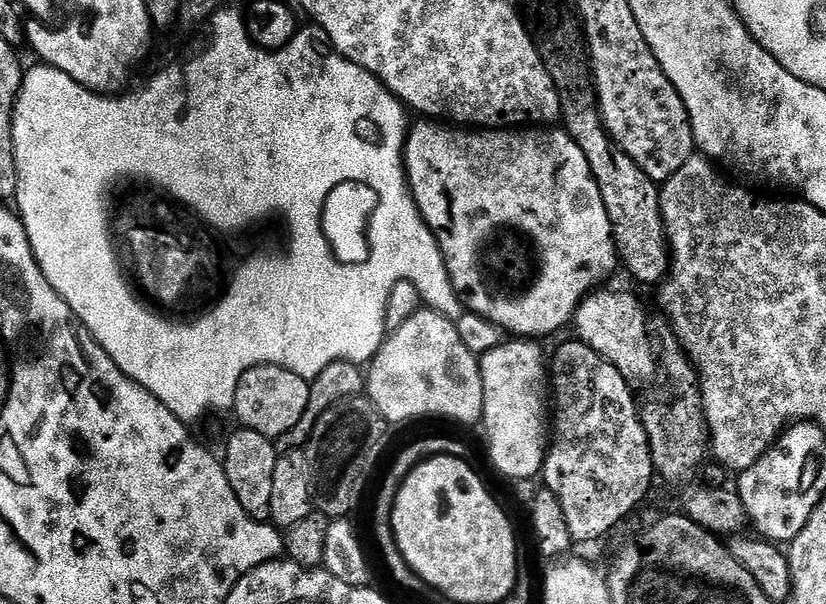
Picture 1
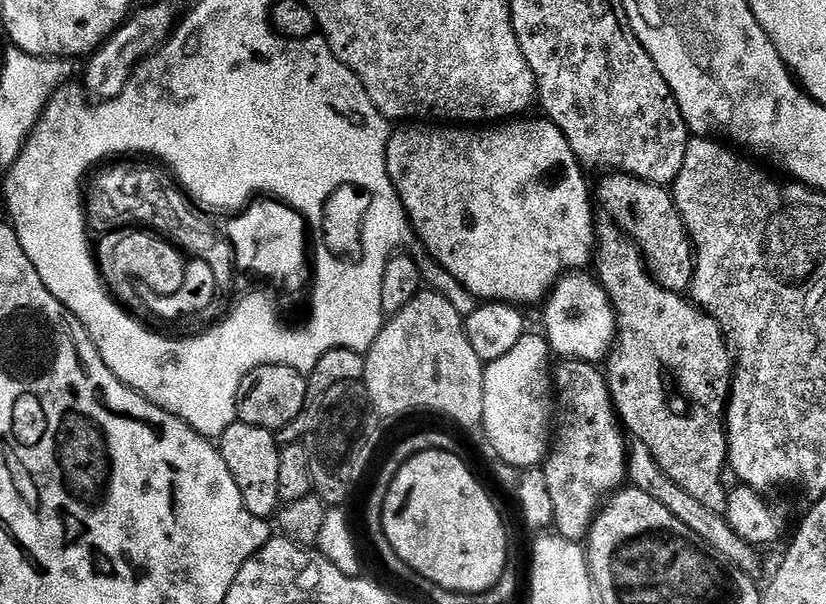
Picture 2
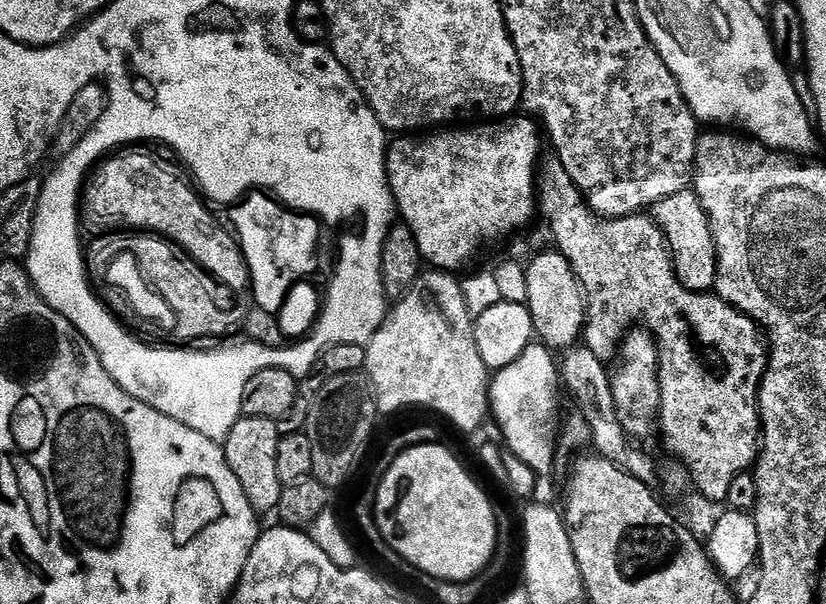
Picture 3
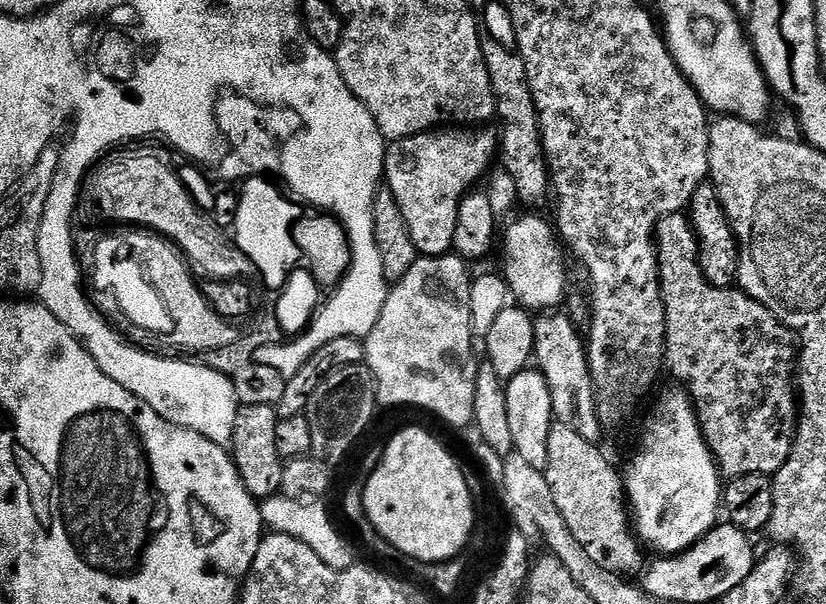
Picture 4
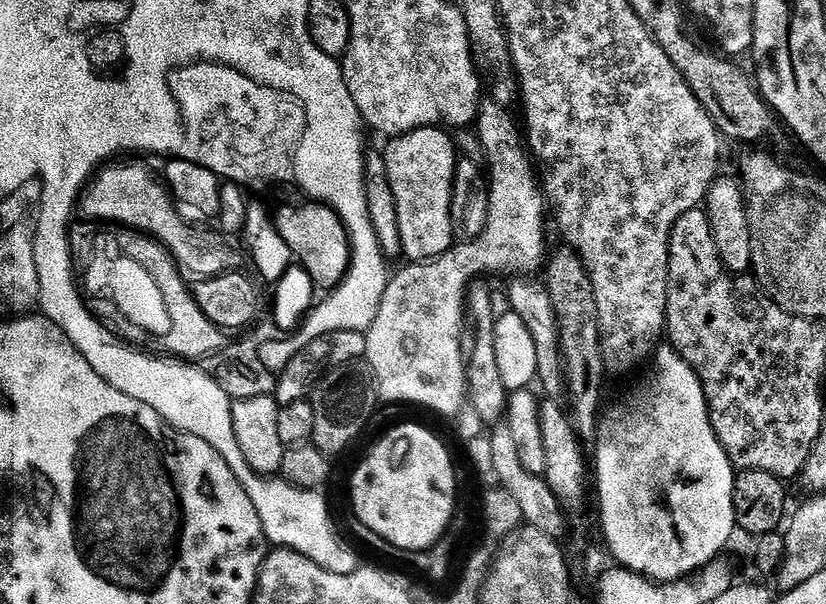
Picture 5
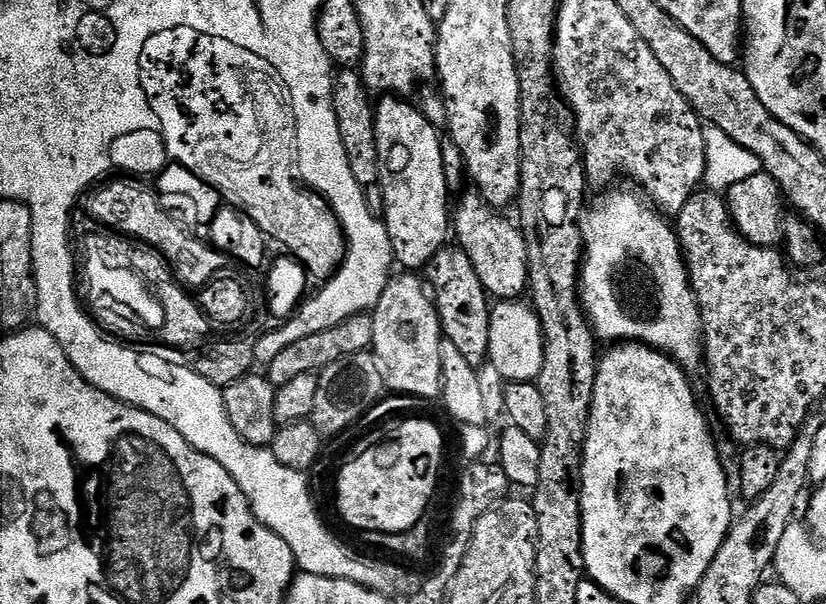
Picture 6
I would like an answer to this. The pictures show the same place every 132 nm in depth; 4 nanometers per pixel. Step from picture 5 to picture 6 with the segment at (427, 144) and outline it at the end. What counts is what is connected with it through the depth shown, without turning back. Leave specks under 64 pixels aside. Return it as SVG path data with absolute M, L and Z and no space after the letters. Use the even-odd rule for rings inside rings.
M384 98L375 105L376 109L376 141L378 142L378 158L380 159L380 189L384 195L383 222L388 228L388 237L392 254L397 265L404 270L424 270L445 247L450 236L450 204L448 208L448 191L445 171L442 166L441 133L404 98Z

